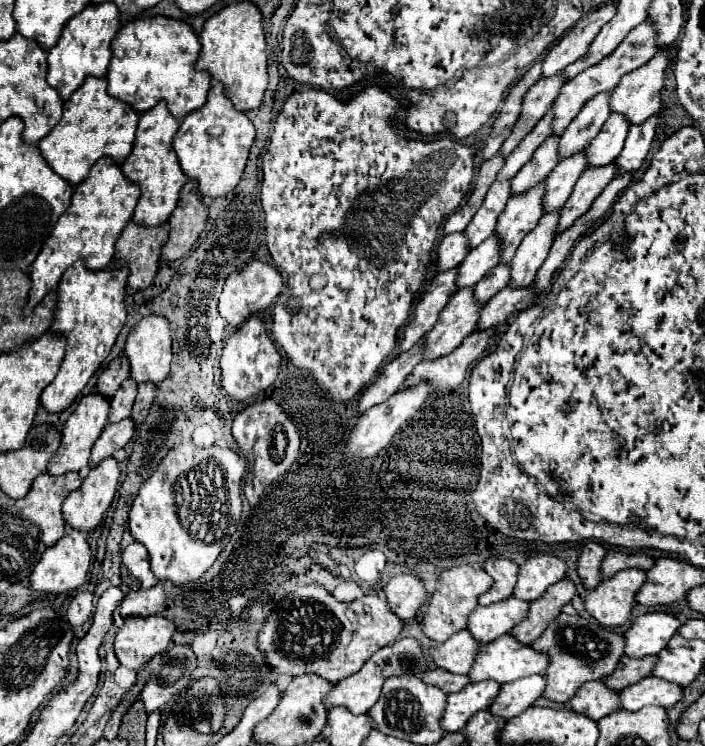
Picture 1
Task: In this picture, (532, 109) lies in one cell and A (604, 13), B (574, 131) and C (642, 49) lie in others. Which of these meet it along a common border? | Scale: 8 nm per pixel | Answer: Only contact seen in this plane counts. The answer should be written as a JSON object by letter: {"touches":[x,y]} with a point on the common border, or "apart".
{"A":{"touches":[553,74]},"B":"apart","C":{"touches":[558,94]}}

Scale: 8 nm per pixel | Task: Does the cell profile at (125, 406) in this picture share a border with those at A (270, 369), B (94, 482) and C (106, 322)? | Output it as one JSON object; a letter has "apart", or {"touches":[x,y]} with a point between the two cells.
{"A":"apart","B":"apart","C":"apart"}

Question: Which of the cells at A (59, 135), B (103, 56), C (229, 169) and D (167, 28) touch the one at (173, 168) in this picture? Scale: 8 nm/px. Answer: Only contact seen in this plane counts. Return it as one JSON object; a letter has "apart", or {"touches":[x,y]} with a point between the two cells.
{"A":{"touches":[134,140]},"B":"apart","C":{"touches":[176,153]},"D":{"touches":[166,106]}}

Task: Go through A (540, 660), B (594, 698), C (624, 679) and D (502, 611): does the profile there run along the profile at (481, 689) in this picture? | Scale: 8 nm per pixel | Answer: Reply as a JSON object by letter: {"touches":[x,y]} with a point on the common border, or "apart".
{"A":{"touches":[487,680]},"B":"apart","C":"apart","D":"apart"}

